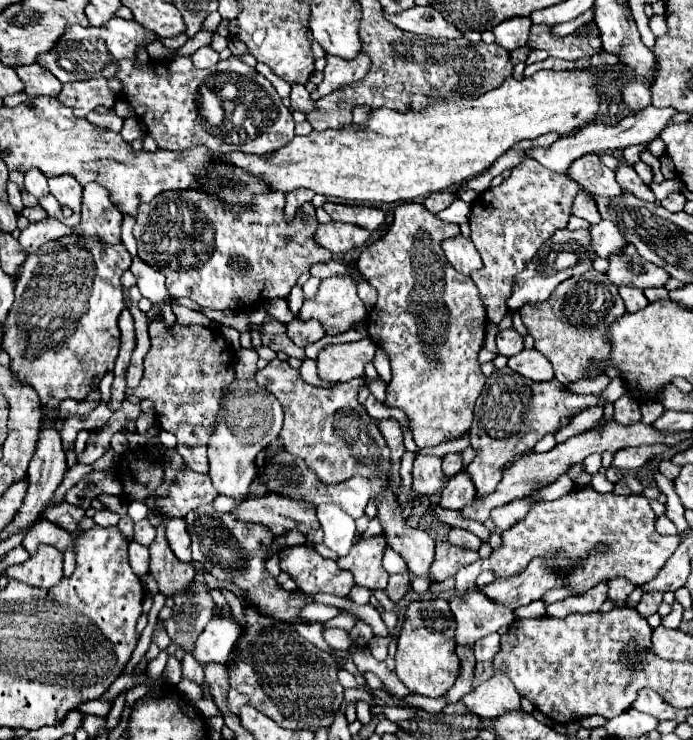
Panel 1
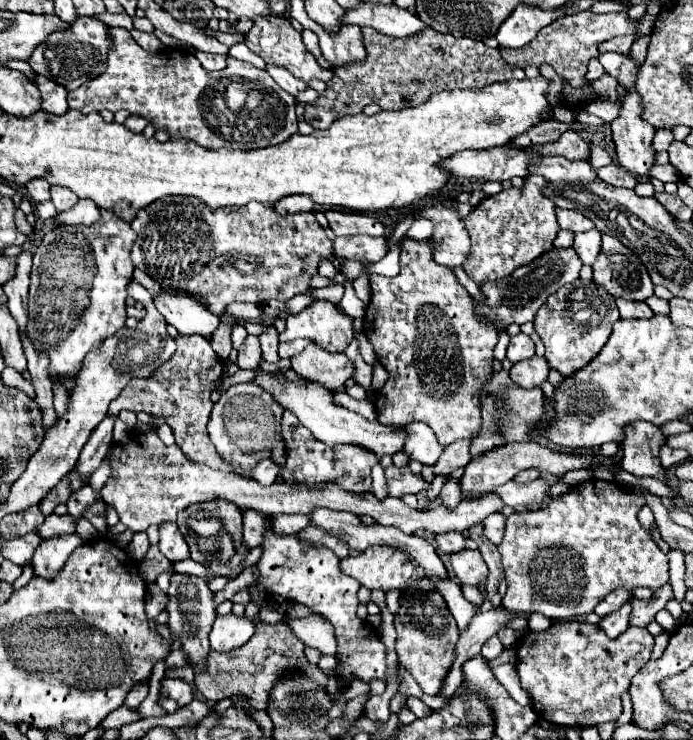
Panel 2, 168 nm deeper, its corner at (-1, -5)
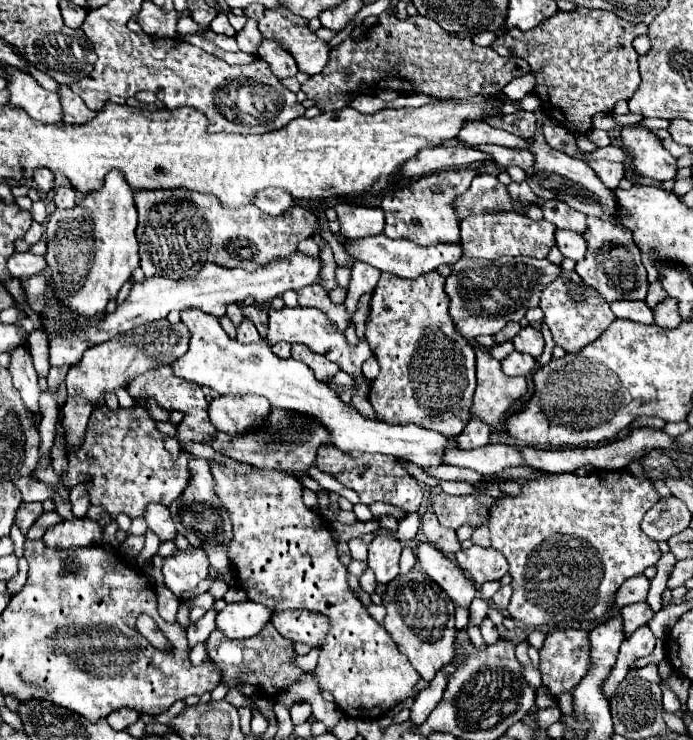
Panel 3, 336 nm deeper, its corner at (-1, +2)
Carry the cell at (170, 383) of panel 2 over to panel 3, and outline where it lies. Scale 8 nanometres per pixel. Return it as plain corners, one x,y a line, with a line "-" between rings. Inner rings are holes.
159,366
157,370
149,370
141,376
137,376
131,384
129,384
129,394
137,396
137,392
149,392
149,396
153,396
153,400
157,400
163,408
169,410
179,410
185,414
183,422
177,426
177,434
179,434
179,442
203,442
205,436
209,436
209,432
215,432
213,424
209,422
209,414
207,414
207,400
201,392
201,386
197,384
189,384
187,380
179,380
177,376
173,376
173,372
169,372
169,366

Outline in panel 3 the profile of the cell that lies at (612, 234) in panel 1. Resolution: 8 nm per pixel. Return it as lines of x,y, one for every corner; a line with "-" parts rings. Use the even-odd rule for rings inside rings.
555,230
555,246
561,250
565,258
571,258
575,262
585,258
585,240
577,232
565,232
565,230

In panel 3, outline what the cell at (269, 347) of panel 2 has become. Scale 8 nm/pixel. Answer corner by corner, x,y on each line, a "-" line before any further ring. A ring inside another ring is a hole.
239,304
239,308
241,308
243,316
245,316
245,318
249,318
249,320
257,326
259,334
261,334
261,336
265,336
265,316
267,316
267,312
265,312
263,308
255,306
255,304
249,304
249,306

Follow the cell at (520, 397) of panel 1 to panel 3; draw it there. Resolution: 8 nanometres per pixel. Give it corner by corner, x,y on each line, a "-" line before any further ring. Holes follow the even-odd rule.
477,346
473,348
477,356
477,390
471,414
485,420
489,426
499,426
511,402
527,392
527,382
525,378
505,376
499,360

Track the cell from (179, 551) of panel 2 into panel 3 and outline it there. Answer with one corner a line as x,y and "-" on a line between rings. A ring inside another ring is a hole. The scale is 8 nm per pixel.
147,504
143,518
145,518
149,530
151,530
153,534
157,534
157,538
159,538
161,542
175,538
177,528
175,528
175,524
173,524
173,518
171,518
167,506
163,506
163,504

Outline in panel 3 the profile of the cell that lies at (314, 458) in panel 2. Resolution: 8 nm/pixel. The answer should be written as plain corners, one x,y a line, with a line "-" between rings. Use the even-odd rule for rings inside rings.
327,446
327,448
319,450
317,464
319,464
319,470
331,474
331,472
341,472
341,470
349,468
349,464
353,464
353,458
343,454
343,452
339,452
339,448

